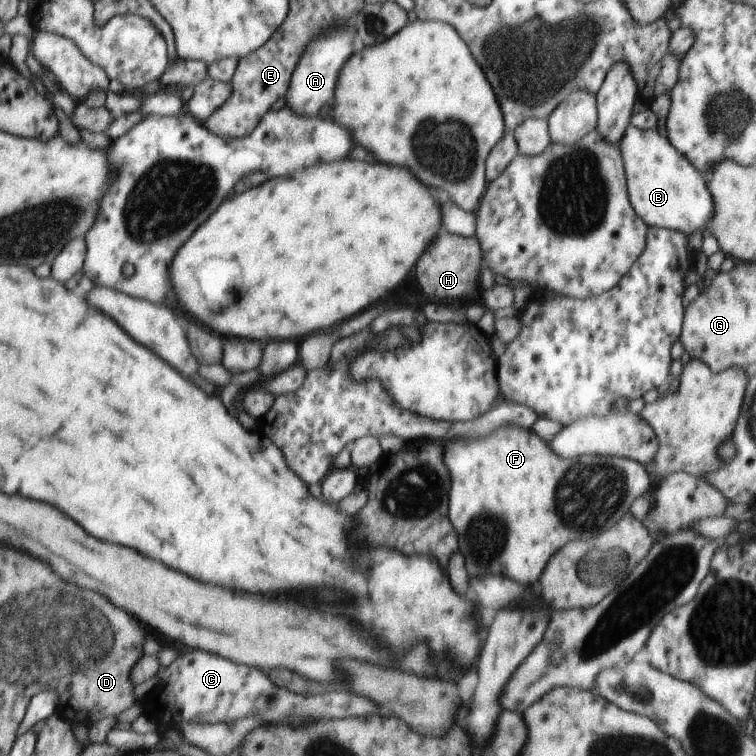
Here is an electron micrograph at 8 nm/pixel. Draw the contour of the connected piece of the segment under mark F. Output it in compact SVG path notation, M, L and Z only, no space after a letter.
M512 424L500 426L492 434L484 436L484 438L476 438L474 442L454 440L452 444L446 444L444 446L444 456L446 456L446 466L452 472L452 476L450 476L449 518L452 526L459 533L458 549L462 552L462 556L464 556L464 564L466 564L468 574L472 578L484 578L484 576L490 576L490 574L502 574L502 576L506 576L510 580L516 580L520 584L526 584L526 586L538 582L544 566L548 564L548 561L552 558L552 554L556 550L560 550L564 544L572 542L572 540L588 540L590 536L602 534L604 530L615 527L619 523L619 520L624 518L624 514L630 510L630 504L638 496L642 496L644 492L649 492L650 487L655 484L653 480L650 482L651 477L648 476L647 469L638 461L620 458L618 456L588 456L588 454L580 456L580 460L562 460L562 458L556 456L556 452L550 448L548 442L542 440L540 436L536 436L536 432L532 432L528 428L522 430L520 426L512 426Z

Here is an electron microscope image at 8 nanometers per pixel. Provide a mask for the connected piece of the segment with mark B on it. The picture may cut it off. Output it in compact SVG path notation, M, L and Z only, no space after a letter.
M632 124L617 144L620 144L622 160L628 160L627 192L632 192L632 204L636 204L636 212L644 216L644 222L649 227L664 228L689 235L696 230L703 231L708 222L715 218L715 197L708 188L705 174L697 169L671 141L661 136L658 130L642 130Z

